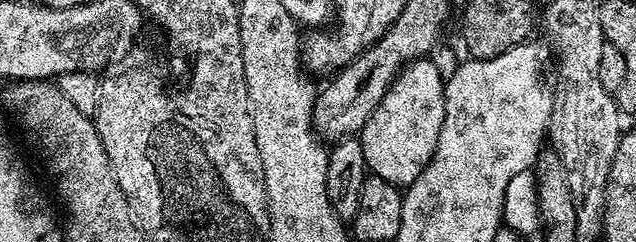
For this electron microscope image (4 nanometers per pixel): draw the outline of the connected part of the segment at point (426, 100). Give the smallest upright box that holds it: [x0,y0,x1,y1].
[359,58,446,186]

